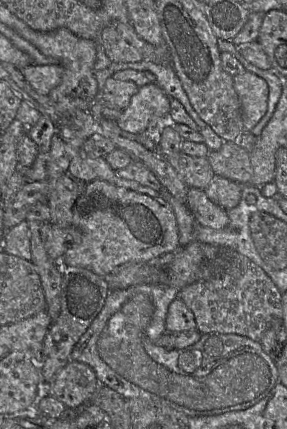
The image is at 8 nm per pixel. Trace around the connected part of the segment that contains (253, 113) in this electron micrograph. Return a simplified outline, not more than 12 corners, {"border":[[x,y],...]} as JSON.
{"border":[[247,71],[234,76],[243,124],[254,128],[268,109],[268,84]]}

